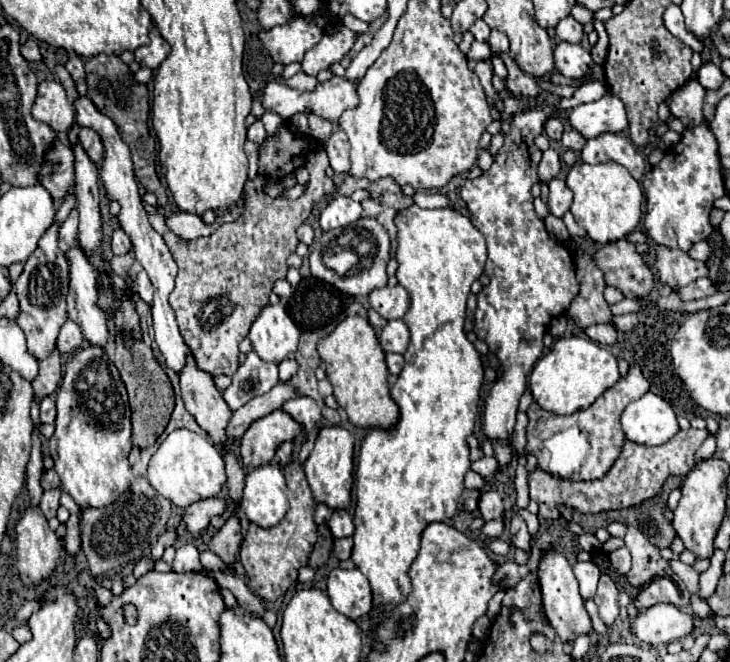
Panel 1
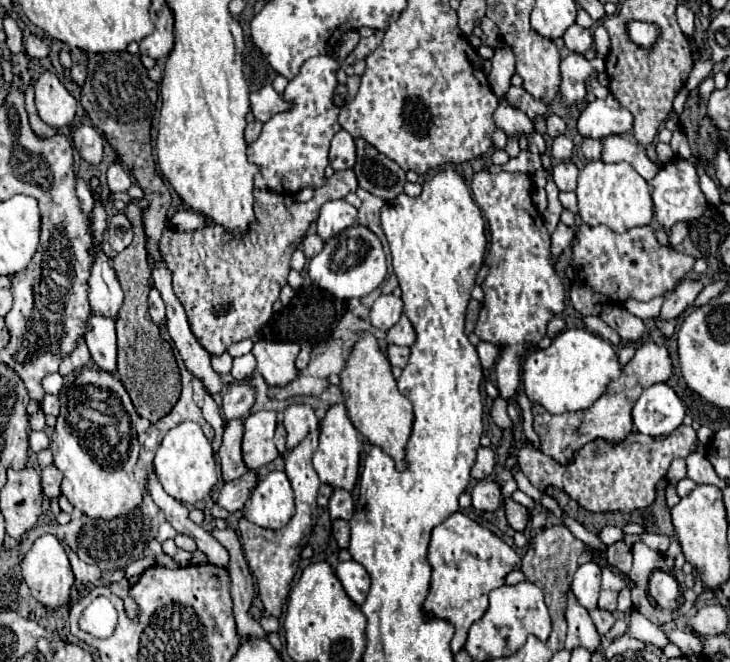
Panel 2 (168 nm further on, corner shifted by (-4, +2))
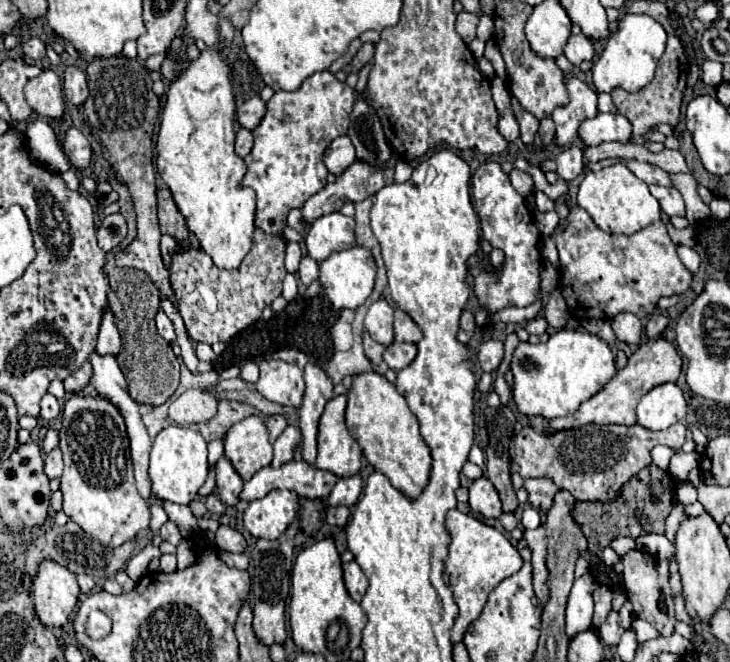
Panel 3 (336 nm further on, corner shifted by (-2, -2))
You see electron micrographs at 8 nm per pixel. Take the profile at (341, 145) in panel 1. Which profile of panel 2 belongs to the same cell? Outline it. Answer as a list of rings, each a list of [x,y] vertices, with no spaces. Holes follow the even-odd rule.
[[[340,129],[334,139],[332,139],[332,147],[330,147],[330,165],[334,171],[344,171],[344,169],[352,169],[356,163],[356,147],[354,147],[354,139],[348,131]]]

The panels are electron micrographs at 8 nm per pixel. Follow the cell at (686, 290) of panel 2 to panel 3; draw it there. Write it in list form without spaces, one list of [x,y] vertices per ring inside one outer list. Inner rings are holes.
[[[656,315],[656,317],[650,317],[648,319],[648,323],[646,323],[646,327],[644,327],[644,331],[646,331],[646,335],[650,337],[650,339],[654,339],[654,337],[658,337],[664,329],[666,329],[666,325],[668,325],[668,317],[666,315]]]

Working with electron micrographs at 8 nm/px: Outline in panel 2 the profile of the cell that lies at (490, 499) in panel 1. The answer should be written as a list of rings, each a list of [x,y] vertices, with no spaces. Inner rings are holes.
[[[478,481],[472,491],[472,505],[478,511],[496,511],[500,507],[500,487],[494,481]]]

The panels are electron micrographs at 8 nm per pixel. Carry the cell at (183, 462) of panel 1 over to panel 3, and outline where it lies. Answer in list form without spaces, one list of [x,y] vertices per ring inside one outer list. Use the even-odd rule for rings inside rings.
[[[180,425],[164,427],[154,437],[152,451],[150,451],[148,477],[152,483],[152,497],[178,505],[190,505],[190,501],[196,499],[198,489],[204,485],[208,475],[206,455],[208,455],[206,441],[198,431]]]

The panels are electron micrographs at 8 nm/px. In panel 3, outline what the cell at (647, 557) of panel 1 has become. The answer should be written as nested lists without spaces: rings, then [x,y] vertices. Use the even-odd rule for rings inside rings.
[[[634,549],[622,557],[622,563],[624,563],[624,585],[628,591],[626,595],[632,601],[636,615],[642,615],[640,619],[646,619],[648,623],[652,623],[662,637],[670,637],[674,633],[674,623],[676,623],[674,603],[672,603],[668,579],[662,579],[656,571],[656,559],[642,549]],[[662,605],[664,605],[664,609],[662,609]],[[668,611],[670,611],[670,617],[668,617]],[[646,615],[650,615],[650,617],[646,617]]]

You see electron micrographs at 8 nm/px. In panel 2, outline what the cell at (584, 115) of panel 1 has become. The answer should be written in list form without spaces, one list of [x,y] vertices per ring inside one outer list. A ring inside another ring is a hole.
[[[612,93],[606,99],[592,99],[580,113],[578,133],[590,139],[622,135],[632,129],[632,113],[622,107]]]

